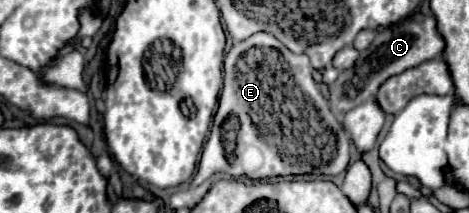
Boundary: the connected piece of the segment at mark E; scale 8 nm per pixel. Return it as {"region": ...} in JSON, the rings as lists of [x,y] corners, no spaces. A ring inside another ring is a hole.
{"region":[[[255,33],[229,49],[229,53],[225,55],[223,79],[225,85],[219,95],[219,109],[213,117],[211,135],[205,143],[197,175],[193,179],[193,187],[201,185],[205,179],[217,173],[225,173],[233,179],[249,177],[253,181],[267,181],[271,177],[287,175],[339,175],[347,169],[351,149],[349,135],[347,131],[343,131],[343,125],[337,115],[331,113],[329,103],[313,81],[307,55],[291,53],[281,41],[277,41],[269,33]],[[281,123],[285,123],[285,147],[283,133],[279,129]]]}

